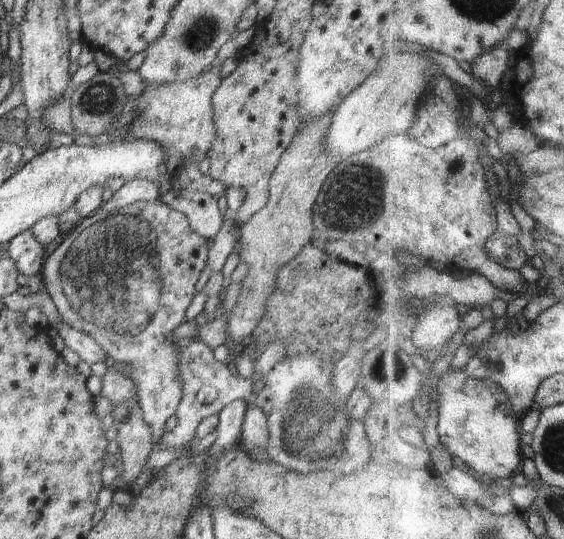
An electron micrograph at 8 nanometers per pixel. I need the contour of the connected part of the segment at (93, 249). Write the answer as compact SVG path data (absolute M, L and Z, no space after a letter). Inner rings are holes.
M158 199L154 201L137 201L132 205L123 207L119 210L107 212L100 209L90 217L85 217L77 225L74 226L71 233L55 250L53 253L43 262L42 272L39 274L39 278L43 278L44 292L47 292L55 304L59 314L62 316L62 320L69 326L86 332L93 340L103 349L104 354L113 362L116 362L115 366L121 366L124 369L124 374L128 379L134 382L134 390L136 391L138 405L142 410L143 418L147 421L152 432L153 442L156 442L165 433L165 422L169 420L170 416L176 414L178 410L178 404L182 401L182 378L180 377L180 343L173 341L173 330L185 320L185 312L191 304L193 297L197 293L195 290L195 284L199 280L199 274L203 268L206 267L206 260L208 259L208 240L197 234L189 224L188 218L182 212L172 209L167 206L167 203L161 202Z

